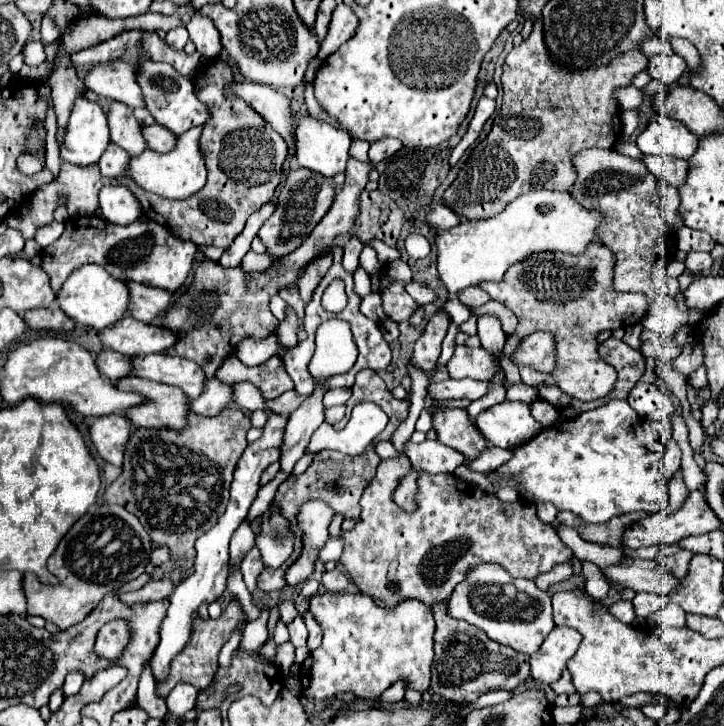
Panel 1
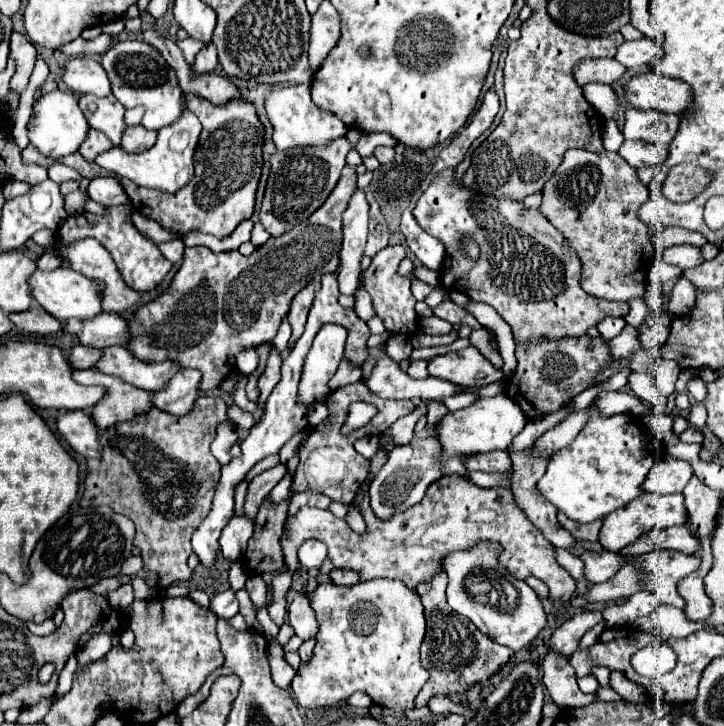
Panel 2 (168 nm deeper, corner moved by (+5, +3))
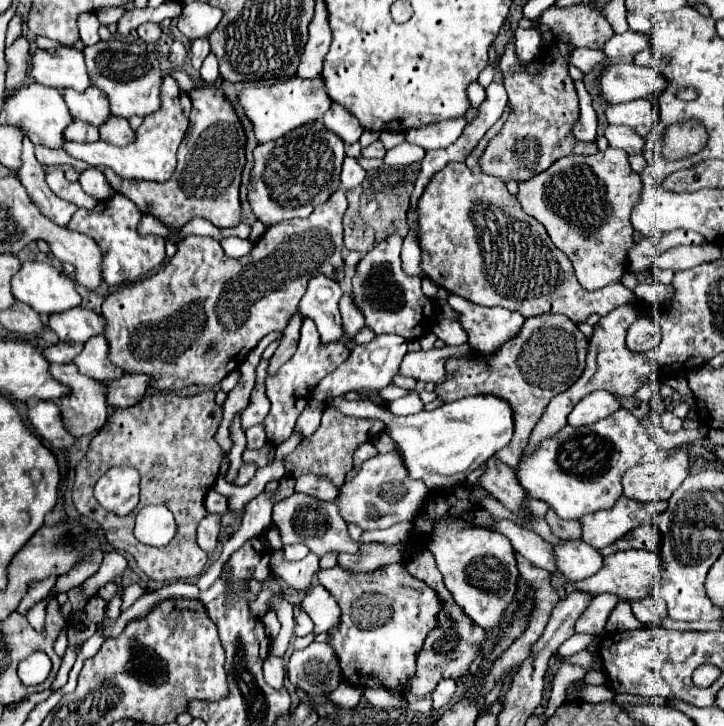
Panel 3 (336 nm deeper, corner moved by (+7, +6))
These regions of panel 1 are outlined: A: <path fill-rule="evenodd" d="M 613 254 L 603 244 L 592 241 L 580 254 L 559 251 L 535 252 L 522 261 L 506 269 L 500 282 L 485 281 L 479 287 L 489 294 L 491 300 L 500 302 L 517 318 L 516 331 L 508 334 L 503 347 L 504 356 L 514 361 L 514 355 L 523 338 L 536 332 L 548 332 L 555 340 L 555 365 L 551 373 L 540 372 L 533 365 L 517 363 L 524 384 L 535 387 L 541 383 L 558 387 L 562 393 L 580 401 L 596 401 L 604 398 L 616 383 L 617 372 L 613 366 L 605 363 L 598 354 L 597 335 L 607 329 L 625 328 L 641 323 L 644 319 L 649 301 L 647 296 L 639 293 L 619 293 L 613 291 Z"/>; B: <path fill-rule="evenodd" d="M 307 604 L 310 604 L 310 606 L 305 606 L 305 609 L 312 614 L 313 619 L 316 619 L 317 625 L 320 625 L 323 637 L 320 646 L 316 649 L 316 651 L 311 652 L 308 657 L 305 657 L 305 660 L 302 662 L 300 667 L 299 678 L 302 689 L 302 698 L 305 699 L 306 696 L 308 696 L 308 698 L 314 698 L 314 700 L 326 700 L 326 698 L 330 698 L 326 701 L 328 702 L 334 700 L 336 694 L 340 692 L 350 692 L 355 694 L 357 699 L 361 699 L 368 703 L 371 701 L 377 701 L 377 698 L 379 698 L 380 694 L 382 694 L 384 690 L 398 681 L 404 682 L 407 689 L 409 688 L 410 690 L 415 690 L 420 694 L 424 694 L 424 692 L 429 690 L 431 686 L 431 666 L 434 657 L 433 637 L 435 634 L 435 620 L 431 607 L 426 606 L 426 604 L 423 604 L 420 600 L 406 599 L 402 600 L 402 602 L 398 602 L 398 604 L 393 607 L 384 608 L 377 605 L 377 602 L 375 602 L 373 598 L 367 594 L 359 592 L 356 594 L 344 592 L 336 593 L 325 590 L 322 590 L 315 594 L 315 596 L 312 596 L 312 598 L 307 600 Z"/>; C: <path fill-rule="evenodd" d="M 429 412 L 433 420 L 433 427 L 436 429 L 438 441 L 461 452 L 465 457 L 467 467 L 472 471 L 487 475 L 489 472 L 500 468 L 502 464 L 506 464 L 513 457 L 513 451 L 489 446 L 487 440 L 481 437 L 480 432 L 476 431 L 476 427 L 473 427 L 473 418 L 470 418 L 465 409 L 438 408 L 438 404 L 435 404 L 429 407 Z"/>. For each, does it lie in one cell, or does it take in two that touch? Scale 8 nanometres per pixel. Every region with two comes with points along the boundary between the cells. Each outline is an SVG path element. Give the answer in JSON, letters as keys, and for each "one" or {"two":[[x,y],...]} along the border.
{"A":"one","B":"one","C":{"two":[[489,446],[476,459],[467,463]]}}

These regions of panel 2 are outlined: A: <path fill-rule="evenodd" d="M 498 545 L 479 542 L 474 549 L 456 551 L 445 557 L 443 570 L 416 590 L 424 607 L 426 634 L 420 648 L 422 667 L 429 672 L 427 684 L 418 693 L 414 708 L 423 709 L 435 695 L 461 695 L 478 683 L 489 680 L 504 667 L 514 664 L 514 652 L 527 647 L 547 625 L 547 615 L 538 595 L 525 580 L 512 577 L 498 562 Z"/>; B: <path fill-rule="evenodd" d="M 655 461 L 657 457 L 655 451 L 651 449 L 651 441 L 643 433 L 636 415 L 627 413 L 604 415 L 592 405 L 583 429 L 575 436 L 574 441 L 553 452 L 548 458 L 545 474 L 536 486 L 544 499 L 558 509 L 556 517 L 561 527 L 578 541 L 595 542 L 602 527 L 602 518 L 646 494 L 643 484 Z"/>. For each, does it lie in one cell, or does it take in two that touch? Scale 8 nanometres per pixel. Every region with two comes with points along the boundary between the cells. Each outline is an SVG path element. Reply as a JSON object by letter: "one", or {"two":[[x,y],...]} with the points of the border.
{"A":{"two":[[444,572],[447,578],[447,603],[481,632],[513,652]]},"B":{"two":[[558,512],[564,512],[571,519],[584,523],[596,519],[601,520]]}}

